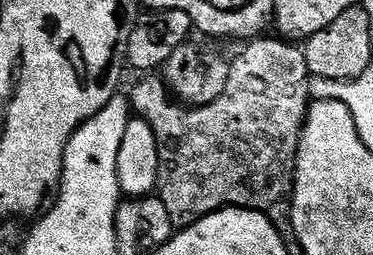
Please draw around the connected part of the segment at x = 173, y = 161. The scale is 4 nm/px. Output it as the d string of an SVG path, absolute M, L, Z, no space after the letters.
M256 37L246 44L239 56L234 56L229 85L225 93L204 107L192 107L178 102L158 74L151 73L129 94L129 106L136 116L142 117L157 137L159 154L159 186L157 198L169 213L172 228L191 227L206 215L224 207L246 207L260 211L279 225L284 222L295 189L295 162L299 156L299 136L307 120L307 108L313 102L307 58L294 42L282 38Z

